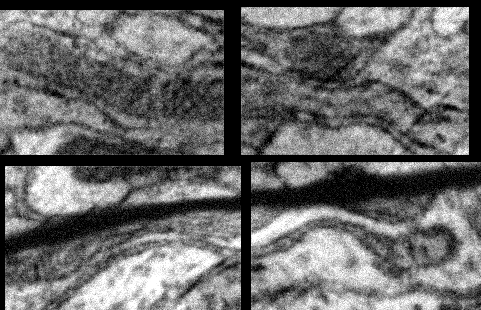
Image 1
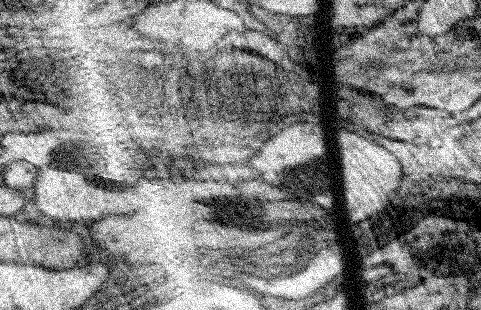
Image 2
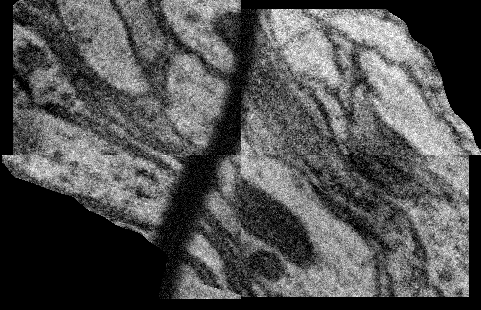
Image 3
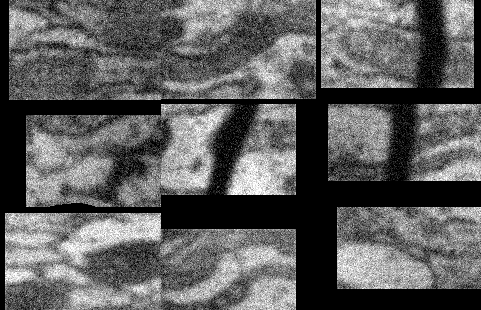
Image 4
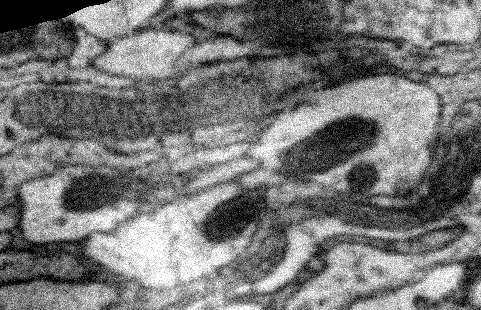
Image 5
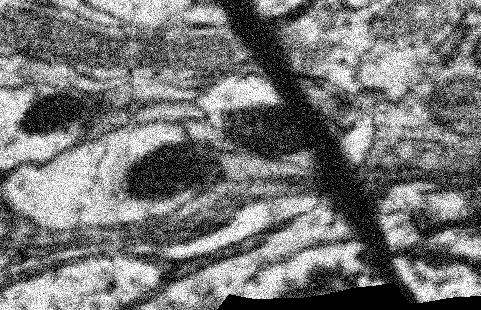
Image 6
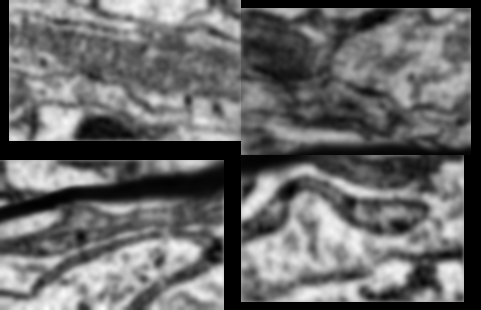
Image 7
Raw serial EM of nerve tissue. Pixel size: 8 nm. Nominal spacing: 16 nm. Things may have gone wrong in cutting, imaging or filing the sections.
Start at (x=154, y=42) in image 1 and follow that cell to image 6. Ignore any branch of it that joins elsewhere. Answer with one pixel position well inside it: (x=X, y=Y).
(x=144, y=2)

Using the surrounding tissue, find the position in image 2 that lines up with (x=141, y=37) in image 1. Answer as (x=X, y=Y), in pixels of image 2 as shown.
(x=173, y=23)

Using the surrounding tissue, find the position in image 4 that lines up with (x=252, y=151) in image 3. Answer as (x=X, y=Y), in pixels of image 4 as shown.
(x=45, y=233)

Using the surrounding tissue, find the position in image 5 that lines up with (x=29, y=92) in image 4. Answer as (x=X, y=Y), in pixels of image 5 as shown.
(x=217, y=118)

